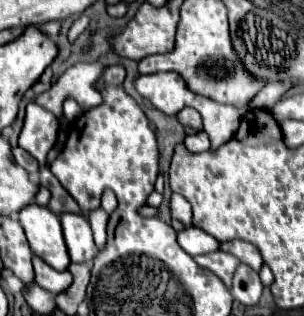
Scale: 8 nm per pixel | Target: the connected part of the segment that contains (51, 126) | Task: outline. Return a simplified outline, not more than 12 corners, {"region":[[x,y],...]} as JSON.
{"region":[[28,103],[18,146],[46,163],[60,125],[54,113]]}

